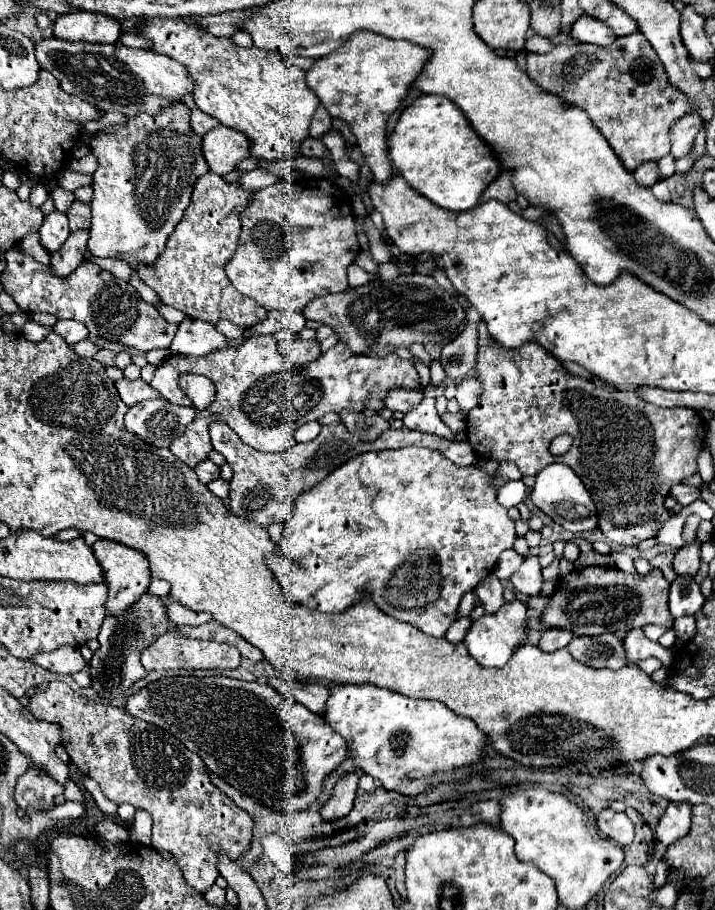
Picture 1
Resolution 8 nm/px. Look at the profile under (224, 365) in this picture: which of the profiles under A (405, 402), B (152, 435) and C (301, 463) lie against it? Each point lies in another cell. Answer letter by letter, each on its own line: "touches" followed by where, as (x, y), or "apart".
A: touches (402, 388)
B: touches (184, 429)
C: touches (241, 440)

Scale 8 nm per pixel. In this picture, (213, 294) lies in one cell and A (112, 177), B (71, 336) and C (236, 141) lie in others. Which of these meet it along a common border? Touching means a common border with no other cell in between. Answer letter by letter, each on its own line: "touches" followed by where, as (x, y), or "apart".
A: touches (166, 243)
B: apart
C: touches (215, 173)

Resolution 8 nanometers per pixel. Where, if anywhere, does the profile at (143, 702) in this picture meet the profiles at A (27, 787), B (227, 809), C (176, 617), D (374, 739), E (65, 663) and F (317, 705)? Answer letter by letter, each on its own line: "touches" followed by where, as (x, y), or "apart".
A: apart
B: touches (172, 734)
C: apart
D: touches (338, 732)
E: apart
F: touches (294, 698)

